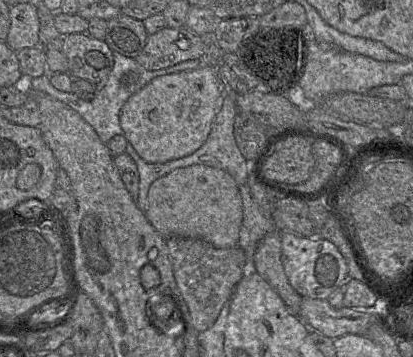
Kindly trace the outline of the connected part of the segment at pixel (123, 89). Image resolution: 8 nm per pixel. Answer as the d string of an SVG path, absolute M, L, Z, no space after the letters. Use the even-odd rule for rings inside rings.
M113 52L113 57L114 65L108 79L104 84L96 84L99 86L99 92L97 96L91 101L84 101L78 98L72 92L66 93L56 89L50 82L49 74L45 74L37 78L26 79L26 84L24 85L25 88L43 92L71 107L73 110L78 112L80 116L95 130L101 141L104 144L107 144L114 136L123 135L123 129L120 126L120 111L126 101L133 94L137 93L156 77L186 70L194 70L204 65L203 59L192 59L183 61L167 68L149 71L144 69L138 62L136 62L135 59L125 57L118 52ZM125 74L136 74L137 82L132 85L123 85L122 77Z

